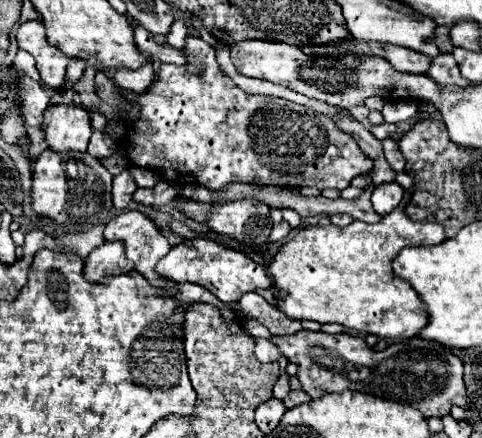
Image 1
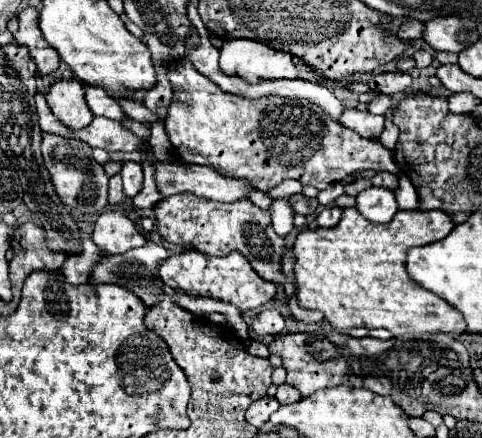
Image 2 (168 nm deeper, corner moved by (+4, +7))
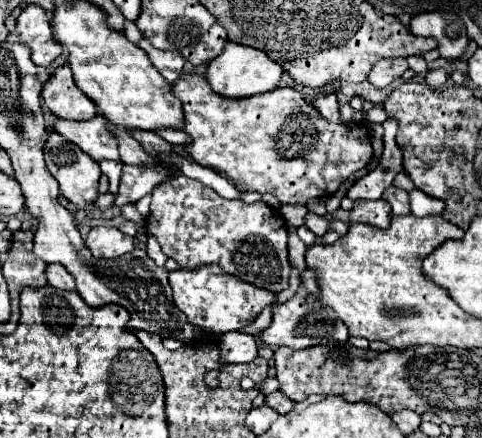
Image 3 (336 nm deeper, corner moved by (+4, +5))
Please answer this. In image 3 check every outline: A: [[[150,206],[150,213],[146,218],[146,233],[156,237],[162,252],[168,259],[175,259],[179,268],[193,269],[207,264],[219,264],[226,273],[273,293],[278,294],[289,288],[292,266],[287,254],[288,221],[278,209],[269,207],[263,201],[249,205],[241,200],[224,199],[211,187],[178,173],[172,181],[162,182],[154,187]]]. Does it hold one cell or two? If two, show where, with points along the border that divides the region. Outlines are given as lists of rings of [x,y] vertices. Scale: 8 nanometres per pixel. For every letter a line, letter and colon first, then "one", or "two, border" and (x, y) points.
A: one

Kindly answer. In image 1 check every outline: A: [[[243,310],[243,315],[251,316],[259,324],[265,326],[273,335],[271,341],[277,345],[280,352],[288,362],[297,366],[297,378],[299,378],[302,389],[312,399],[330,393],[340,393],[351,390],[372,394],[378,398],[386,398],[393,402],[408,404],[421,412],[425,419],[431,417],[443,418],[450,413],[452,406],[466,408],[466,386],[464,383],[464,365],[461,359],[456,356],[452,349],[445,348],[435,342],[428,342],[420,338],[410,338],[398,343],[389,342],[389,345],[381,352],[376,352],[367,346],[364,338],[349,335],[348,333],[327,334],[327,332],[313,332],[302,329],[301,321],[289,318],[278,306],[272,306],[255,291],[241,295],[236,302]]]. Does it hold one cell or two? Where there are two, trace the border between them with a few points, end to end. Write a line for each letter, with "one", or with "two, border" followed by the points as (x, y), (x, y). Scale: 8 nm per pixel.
A: two, border (302, 329), (298, 329), (290, 334), (273, 335)

